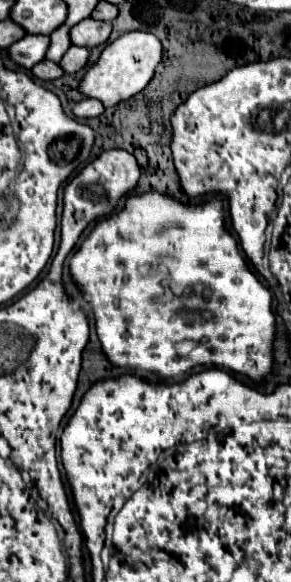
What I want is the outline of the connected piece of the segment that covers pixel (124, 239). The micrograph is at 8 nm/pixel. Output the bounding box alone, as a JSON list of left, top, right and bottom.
[70,192,274,382]

